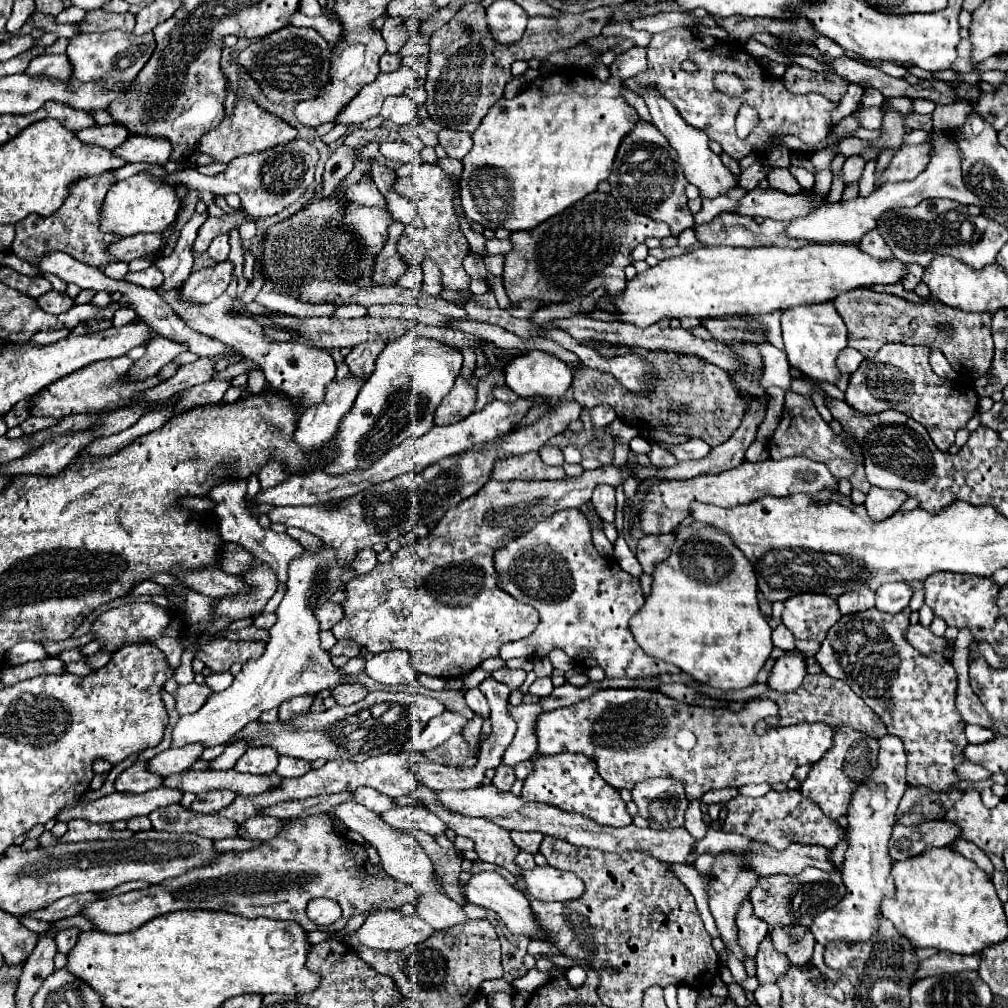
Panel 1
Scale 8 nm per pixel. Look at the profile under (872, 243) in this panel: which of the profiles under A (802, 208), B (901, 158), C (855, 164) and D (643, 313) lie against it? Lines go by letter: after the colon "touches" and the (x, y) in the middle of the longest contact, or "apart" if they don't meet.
A: apart
B: apart
C: apart
D: touches (873, 255)

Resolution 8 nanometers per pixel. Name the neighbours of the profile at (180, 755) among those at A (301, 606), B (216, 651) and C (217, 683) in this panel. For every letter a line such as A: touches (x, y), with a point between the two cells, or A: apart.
A: touches (189, 743)
B: apart
C: apart

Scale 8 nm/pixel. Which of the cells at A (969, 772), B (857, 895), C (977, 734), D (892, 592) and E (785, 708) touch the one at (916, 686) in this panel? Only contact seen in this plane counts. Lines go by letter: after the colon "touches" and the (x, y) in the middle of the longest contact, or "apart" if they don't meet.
A: touches (955, 772)
B: touches (904, 754)
C: touches (965, 734)
D: touches (893, 613)
E: touches (860, 697)

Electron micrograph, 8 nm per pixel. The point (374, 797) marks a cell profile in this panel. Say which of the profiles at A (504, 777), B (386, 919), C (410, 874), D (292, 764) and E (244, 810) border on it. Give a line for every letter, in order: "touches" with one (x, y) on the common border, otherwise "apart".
A: apart
B: apart
C: touches (366, 807)
D: apart
E: touches (375, 789)

